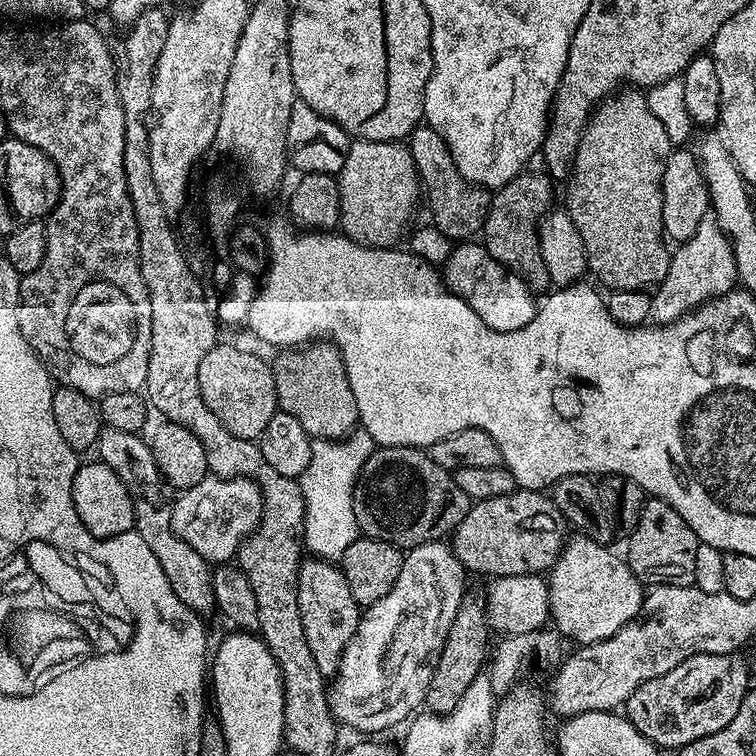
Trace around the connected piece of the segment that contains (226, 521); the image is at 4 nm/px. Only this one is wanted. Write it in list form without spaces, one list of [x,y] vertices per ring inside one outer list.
[[[206,475],[202,482],[183,489],[172,500],[172,529],[182,542],[198,550],[209,562],[228,562],[239,552],[247,536],[251,536],[262,518],[262,494],[254,481],[244,476]]]

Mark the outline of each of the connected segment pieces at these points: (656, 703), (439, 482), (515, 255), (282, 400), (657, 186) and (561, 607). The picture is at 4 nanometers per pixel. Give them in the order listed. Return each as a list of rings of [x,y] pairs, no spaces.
[[[694,654],[674,666],[674,670],[666,670],[666,674],[650,678],[650,682],[642,682],[642,686],[630,694],[626,705],[627,723],[657,748],[679,750],[698,738],[722,730],[722,726],[730,726],[749,690],[748,664],[740,654]]]
[[[377,447],[370,458],[366,458],[354,486],[354,518],[361,533],[375,540],[390,542],[401,550],[411,550],[419,544],[429,544],[432,540],[443,541],[455,532],[458,522],[466,518],[473,503],[466,494],[462,494],[452,473],[438,466],[438,462],[434,462],[431,455],[422,448]]]
[[[525,170],[516,176],[508,184],[495,189],[491,197],[482,243],[485,250],[495,258],[503,268],[508,269],[518,278],[522,278],[533,290],[547,289],[550,281],[546,262],[542,262],[540,253],[540,221],[548,215],[552,204],[553,177],[547,171],[532,172]]]
[[[309,342],[303,346],[290,348],[279,353],[277,360],[271,361],[276,387],[276,403],[279,411],[290,414],[299,421],[308,434],[318,440],[343,440],[357,427],[360,411],[354,402],[354,390],[342,362],[342,354],[331,342]]]
[[[624,90],[609,96],[592,113],[580,134],[567,181],[566,210],[574,226],[578,226],[578,234],[582,234],[588,272],[596,275],[605,284],[605,289],[613,292],[643,292],[655,289],[662,278],[666,278],[666,270],[670,266],[670,248],[667,248],[669,245],[662,226],[662,174],[673,151],[666,126],[654,118],[647,95],[638,90]]]
[[[569,535],[560,557],[556,559],[556,565],[546,576],[550,590],[551,623],[561,637],[568,639],[569,636],[570,639],[576,640],[577,645],[602,642],[618,634],[618,630],[622,630],[641,615],[644,606],[645,585],[641,584],[640,579],[630,570],[627,559],[620,557],[619,560],[608,547],[607,543],[594,540],[590,536]]]

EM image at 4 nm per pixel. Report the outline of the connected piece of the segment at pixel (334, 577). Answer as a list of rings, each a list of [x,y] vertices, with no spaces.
[[[319,558],[301,559],[298,610],[302,614],[302,630],[306,630],[306,643],[318,670],[322,670],[325,678],[335,677],[342,654],[350,638],[354,638],[362,615],[362,605],[354,602],[354,594],[350,594],[350,586],[346,586],[344,573],[335,563]]]

